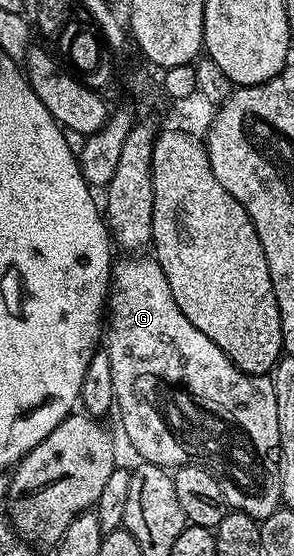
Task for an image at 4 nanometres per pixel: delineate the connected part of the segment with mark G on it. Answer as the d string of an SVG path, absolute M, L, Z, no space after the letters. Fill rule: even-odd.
M123 256L111 268L111 284L105 307L105 349L109 356L109 365L113 368L113 392L115 406L125 408L131 402L129 380L131 374L159 374L165 378L183 380L183 388L195 394L203 405L202 413L212 419L220 418L239 430L211 430L206 438L209 465L207 471L221 484L221 492L225 496L228 507L232 511L248 514L251 518L262 520L277 508L277 423L275 420L275 383L265 374L246 374L241 372L205 336L189 324L185 312L177 308L177 300L173 300L173 288L169 288L169 280L165 280L165 272L161 272L159 263L154 257Z

